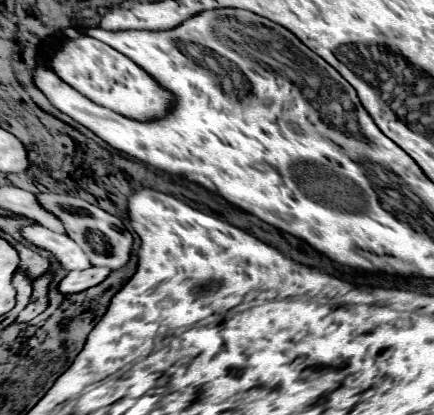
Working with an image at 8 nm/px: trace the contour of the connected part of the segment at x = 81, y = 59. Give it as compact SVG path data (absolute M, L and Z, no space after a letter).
M87 35L68 40L52 58L52 70L86 98L134 120L156 120L172 106L170 94L114 48Z

